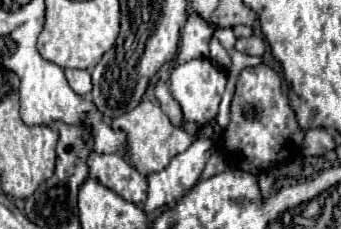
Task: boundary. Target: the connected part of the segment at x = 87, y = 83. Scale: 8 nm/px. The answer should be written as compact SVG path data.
M66 69L66 79L70 83L70 87L78 93L78 95L88 95L92 91L92 79L90 79L90 71L80 71L80 69Z

